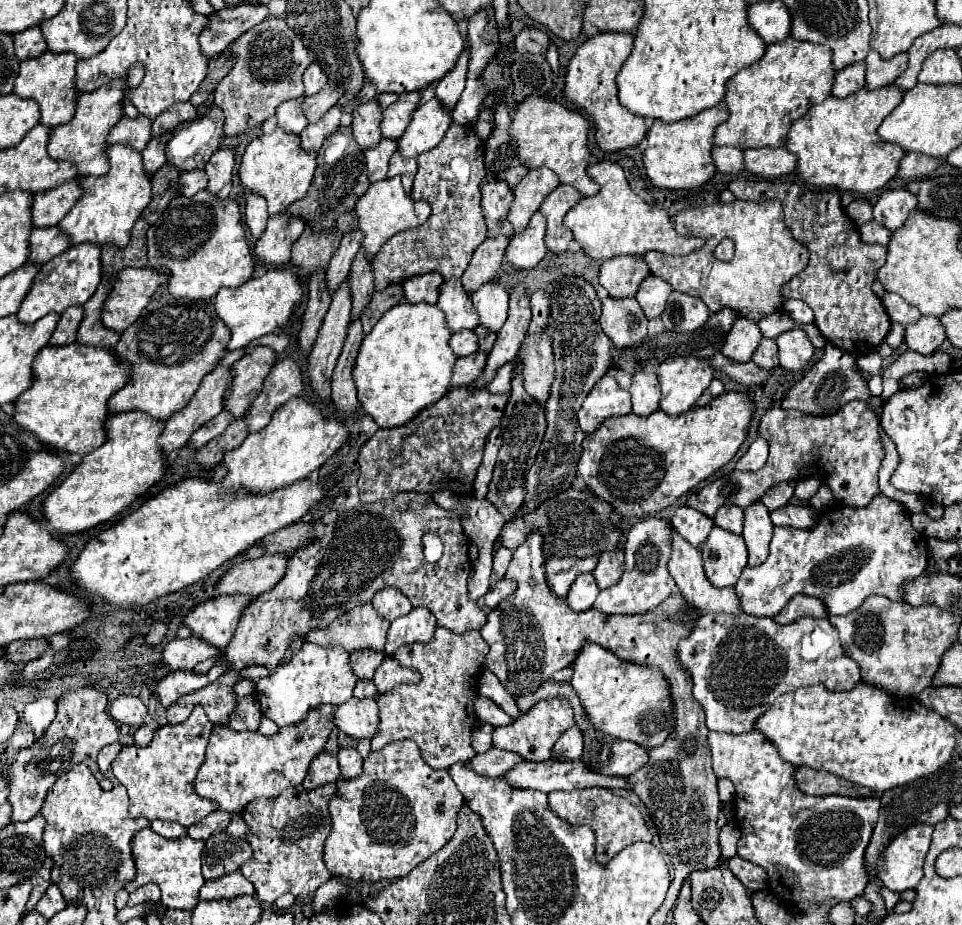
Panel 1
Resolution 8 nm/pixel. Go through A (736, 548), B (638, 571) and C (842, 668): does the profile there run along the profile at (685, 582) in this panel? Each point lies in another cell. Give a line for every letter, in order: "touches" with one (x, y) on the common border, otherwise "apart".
A: touches (706, 576)
B: touches (668, 561)
C: touches (721, 613)

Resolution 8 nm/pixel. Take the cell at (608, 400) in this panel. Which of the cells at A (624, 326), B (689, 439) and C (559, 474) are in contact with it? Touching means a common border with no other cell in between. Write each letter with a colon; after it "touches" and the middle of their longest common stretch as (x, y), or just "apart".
A: apart
B: touches (607, 419)
C: touches (582, 404)

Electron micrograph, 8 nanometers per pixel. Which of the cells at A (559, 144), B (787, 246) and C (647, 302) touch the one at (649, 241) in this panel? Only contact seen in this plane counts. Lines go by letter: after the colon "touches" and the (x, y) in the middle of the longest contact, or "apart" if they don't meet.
A: touches (593, 180)
B: touches (679, 234)
C: apart

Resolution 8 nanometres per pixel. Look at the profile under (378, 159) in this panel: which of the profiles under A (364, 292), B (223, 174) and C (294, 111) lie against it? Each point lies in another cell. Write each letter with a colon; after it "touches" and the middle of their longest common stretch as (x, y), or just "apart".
A: apart
B: apart
C: apart

